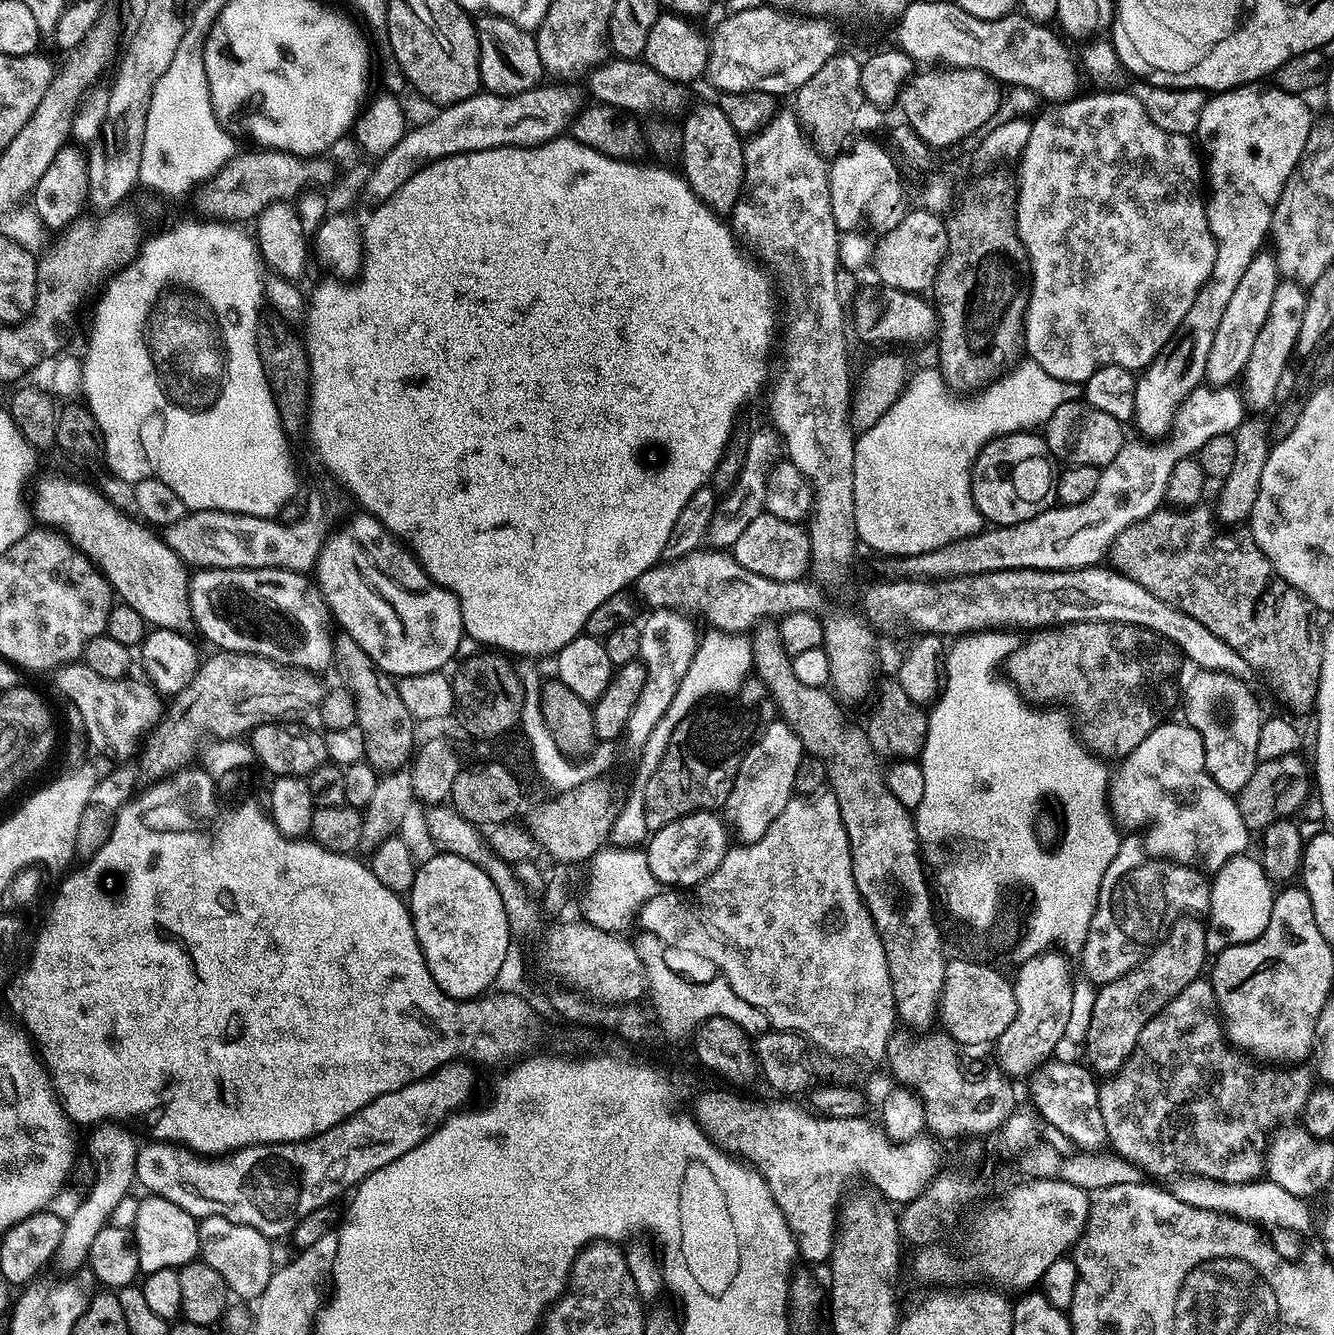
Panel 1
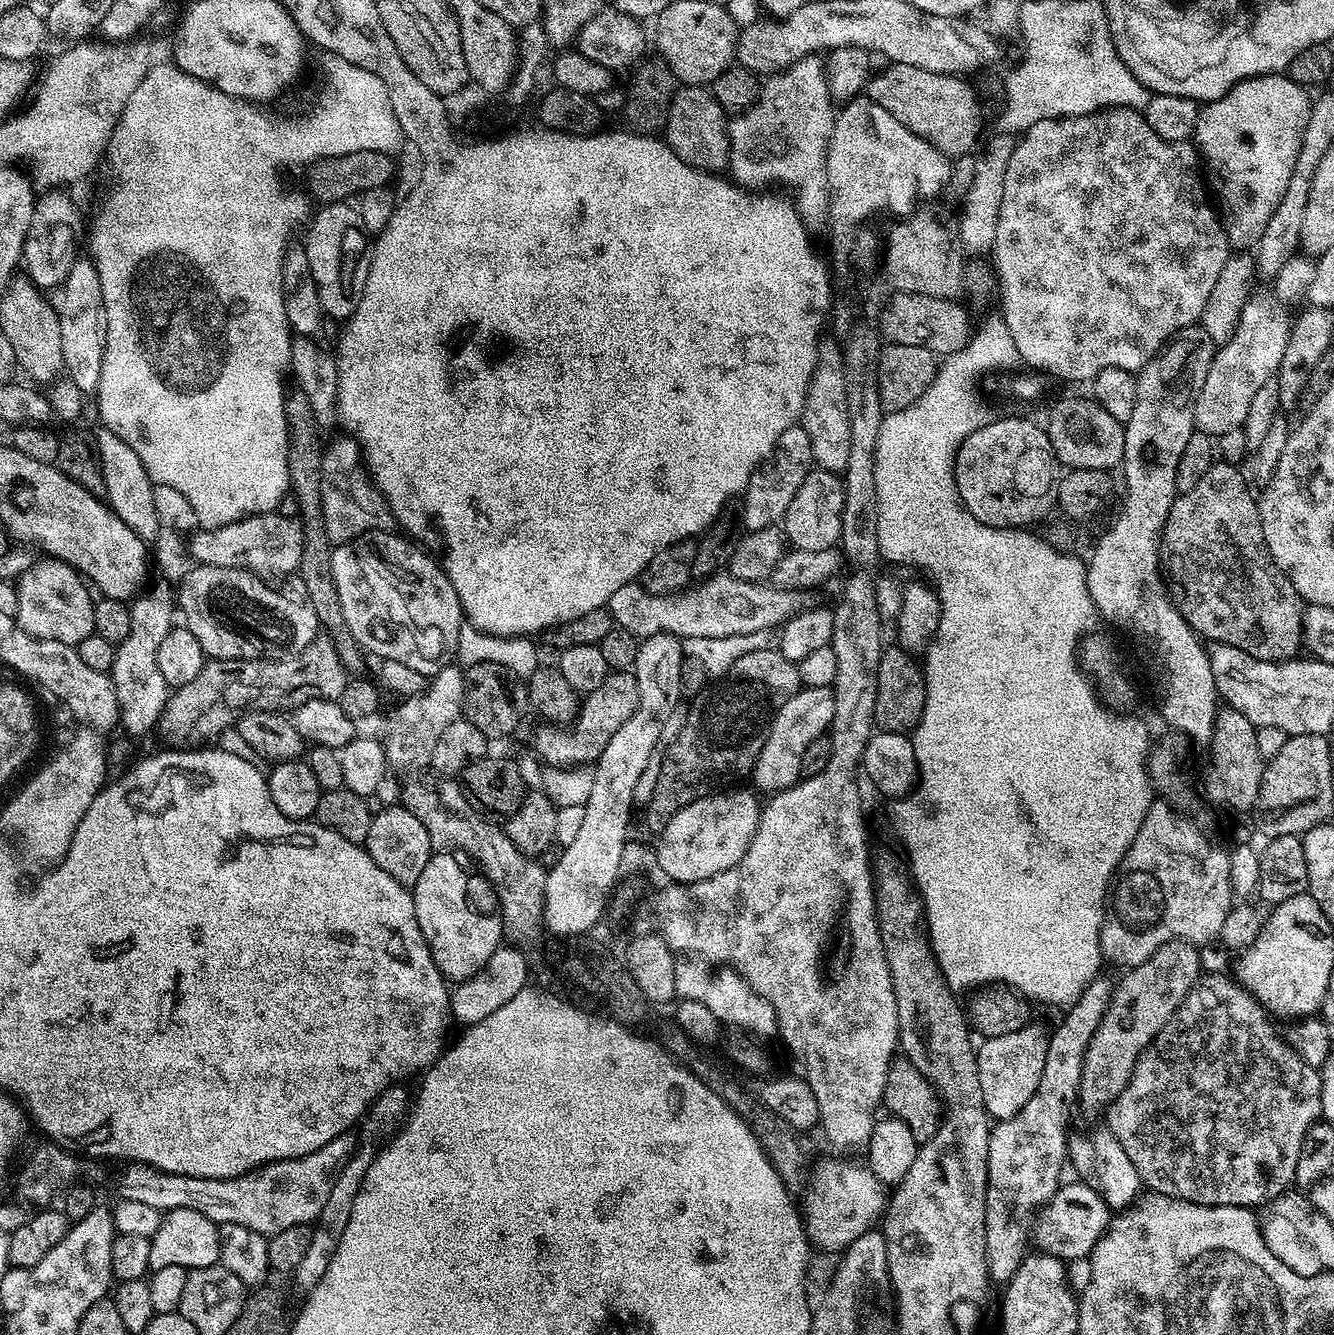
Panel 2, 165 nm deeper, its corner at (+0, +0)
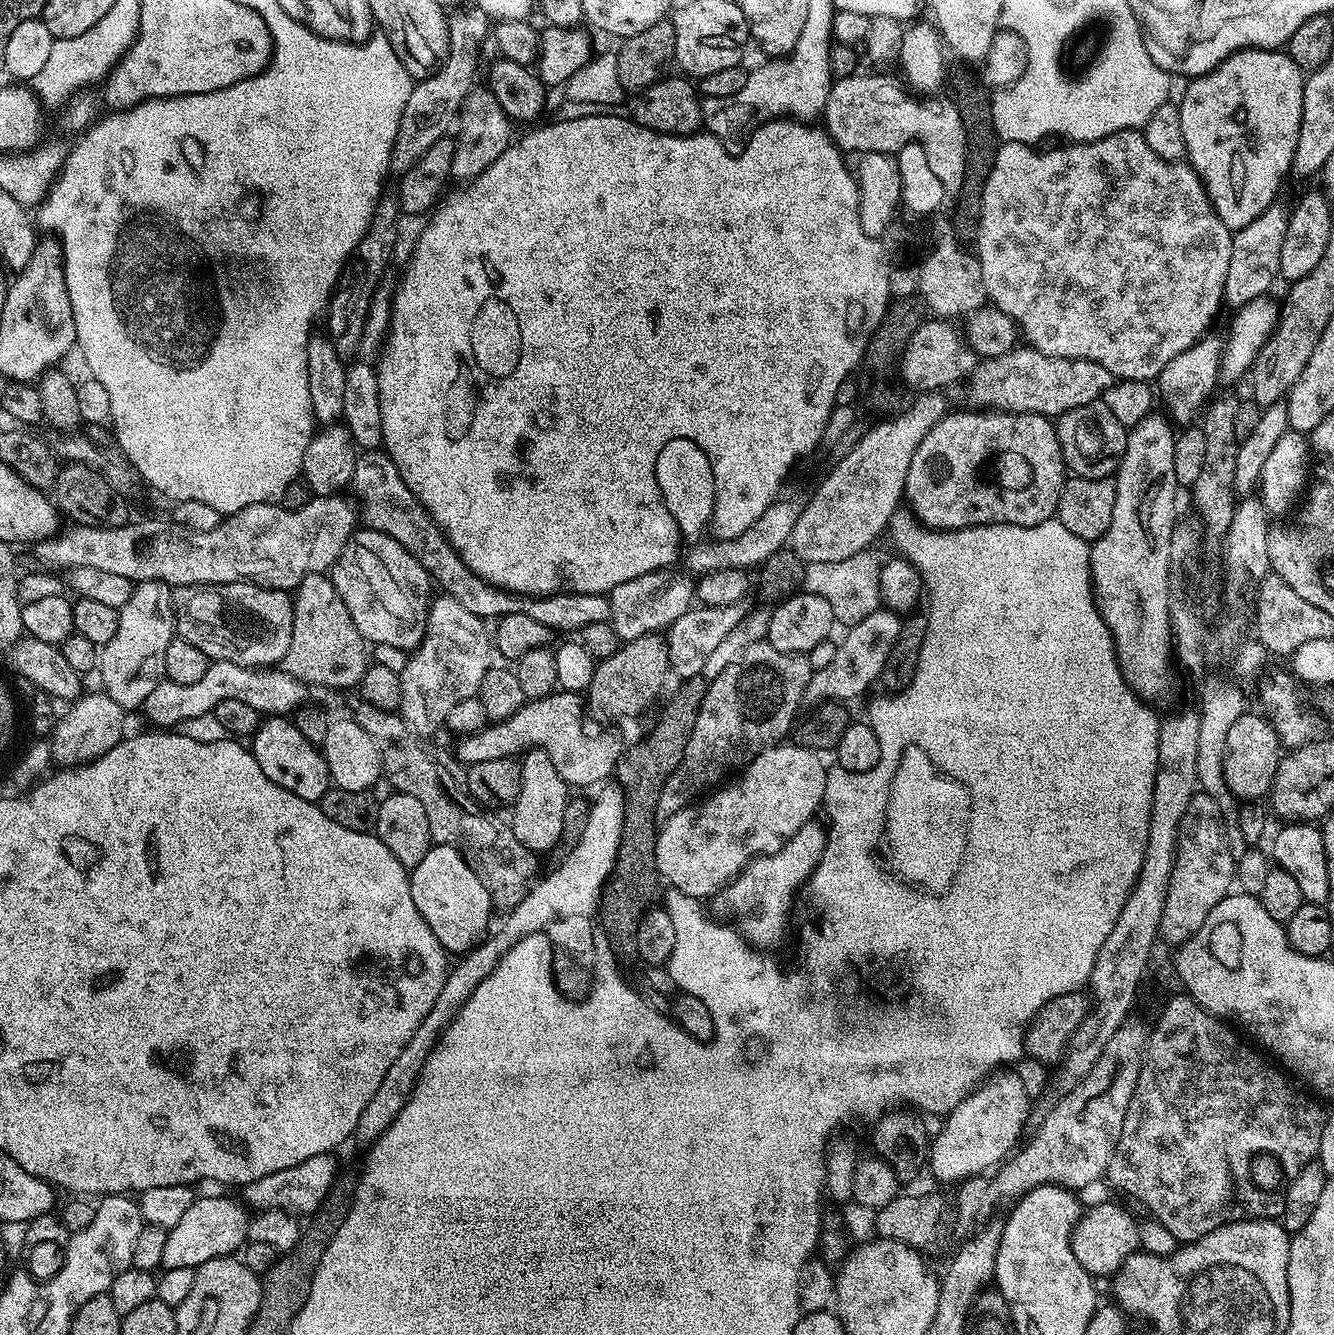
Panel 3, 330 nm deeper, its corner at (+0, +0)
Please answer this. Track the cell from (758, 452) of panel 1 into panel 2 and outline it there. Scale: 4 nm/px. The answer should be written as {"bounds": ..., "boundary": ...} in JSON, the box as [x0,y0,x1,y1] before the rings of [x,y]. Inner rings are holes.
{"bounds":[744,424,812,530],"boundary":[[[795,424],[786,429],[778,441],[776,451],[751,476],[744,492],[746,498],[745,527],[751,530],[769,528],[777,525],[784,517],[790,502],[796,497],[802,482],[811,471],[812,443],[803,425]]]}

